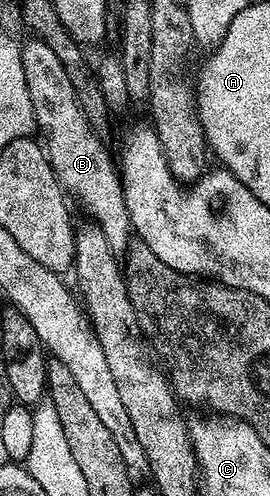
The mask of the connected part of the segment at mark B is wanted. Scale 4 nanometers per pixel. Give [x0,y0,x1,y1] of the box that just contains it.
[20,38,134,250]

